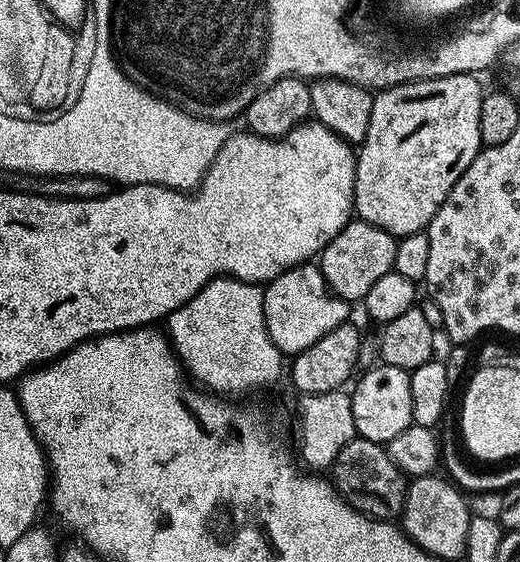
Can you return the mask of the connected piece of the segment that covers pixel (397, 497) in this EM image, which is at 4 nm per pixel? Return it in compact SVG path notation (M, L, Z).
M354 438L337 454L329 468L329 476L340 496L358 512L364 512L376 520L394 521L403 511L408 481L401 469L391 461L384 445Z

